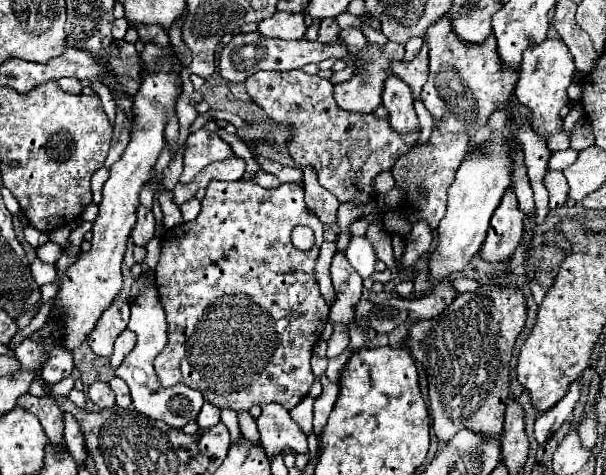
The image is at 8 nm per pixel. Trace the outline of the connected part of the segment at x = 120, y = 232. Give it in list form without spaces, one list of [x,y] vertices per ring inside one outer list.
[[[145,43],[145,49],[139,53],[141,59],[141,87],[137,91],[137,95],[133,97],[133,125],[131,125],[131,139],[127,149],[123,151],[121,159],[117,163],[111,165],[111,175],[103,187],[103,201],[99,205],[99,217],[93,223],[93,241],[91,241],[91,251],[81,255],[77,263],[73,263],[69,267],[69,271],[63,275],[63,285],[59,287],[59,293],[55,295],[55,313],[61,319],[63,327],[65,327],[65,337],[63,337],[63,345],[67,349],[75,349],[77,345],[83,343],[83,339],[91,333],[93,325],[97,323],[97,317],[101,317],[101,313],[107,309],[107,305],[115,299],[115,295],[121,289],[121,261],[125,257],[125,245],[129,239],[129,233],[135,225],[135,211],[139,207],[139,191],[141,187],[149,181],[149,177],[153,175],[153,167],[157,163],[159,153],[165,147],[165,125],[169,121],[171,115],[175,115],[175,105],[177,99],[181,95],[181,71],[175,67],[175,61],[179,61],[179,55],[173,47],[161,47],[157,43]]]

